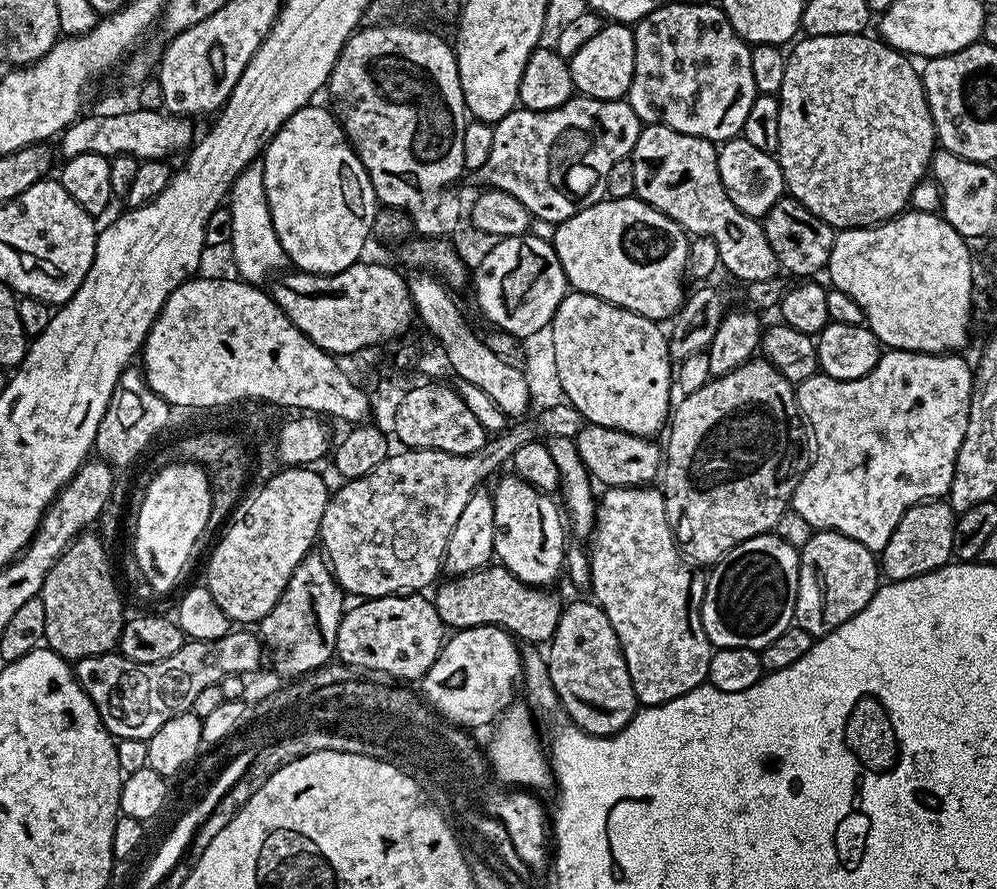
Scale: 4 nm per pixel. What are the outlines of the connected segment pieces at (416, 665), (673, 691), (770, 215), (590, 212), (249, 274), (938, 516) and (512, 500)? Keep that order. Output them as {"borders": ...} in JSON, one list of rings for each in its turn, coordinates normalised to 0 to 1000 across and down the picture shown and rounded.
{"borders":[[[[398,668],[365,673],[354,679],[344,690],[339,704],[339,742],[353,751],[366,751],[369,758],[382,756],[382,762],[397,767],[421,767],[447,720],[447,703],[436,678],[425,668]]],[[[643,547],[640,549],[610,549],[607,558],[603,557],[598,573],[598,593],[596,602],[593,604],[592,627],[594,639],[593,669],[599,679],[602,681],[612,697],[612,703],[620,715],[620,722],[626,732],[628,749],[631,750],[632,766],[635,768],[636,781],[639,782],[641,791],[646,794],[657,794],[667,792],[692,776],[702,773],[710,763],[712,754],[712,740],[715,736],[714,723],[708,718],[708,709],[704,709],[704,695],[702,694],[702,683],[706,672],[707,654],[698,652],[694,657],[694,643],[691,631],[687,629],[682,619],[682,613],[678,611],[678,605],[674,601],[674,593],[668,578],[668,565],[665,552],[658,547]]],[[[783,223],[764,245],[768,272],[772,272],[772,281],[776,281],[776,290],[783,303],[786,301],[791,312],[818,313],[830,300],[832,281],[839,271],[840,258],[835,256],[820,241],[812,241],[808,232],[793,223]]],[[[629,220],[628,223],[624,223],[623,225],[611,225],[609,223],[602,225],[596,232],[592,232],[588,236],[584,236],[580,241],[576,241],[570,247],[565,247],[563,252],[558,253],[558,262],[556,263],[556,268],[552,271],[554,276],[554,280],[560,286],[560,295],[564,295],[564,304],[566,305],[566,310],[569,313],[571,321],[577,327],[580,328],[587,328],[588,331],[592,331],[593,333],[599,333],[601,337],[606,337],[609,342],[618,342],[621,346],[626,346],[629,351],[635,351],[636,353],[640,353],[641,355],[647,355],[649,360],[656,360],[659,362],[667,362],[666,360],[673,361],[675,357],[679,354],[679,352],[683,348],[683,343],[686,341],[688,336],[688,327],[686,328],[686,310],[688,315],[688,307],[691,305],[692,301],[692,265],[691,262],[686,260],[684,254],[680,254],[680,250],[676,250],[670,244],[668,241],[664,241],[660,237],[659,234],[656,232],[652,232],[648,227],[644,227],[643,225],[638,224],[637,220]]],[[[254,182],[247,191],[243,191],[241,199],[233,206],[233,215],[227,226],[227,233],[231,236],[233,246],[231,282],[233,282],[233,292],[237,296],[236,309],[250,319],[264,321],[265,314],[268,316],[274,308],[280,307],[286,300],[284,297],[287,297],[283,272],[279,272],[279,263],[271,245],[265,213],[264,183]]],[[[947,560],[927,562],[924,567],[913,569],[913,574],[905,578],[905,587],[897,592],[897,601],[893,601],[893,610],[889,610],[889,614],[881,623],[884,645],[892,654],[912,652],[946,639],[957,625],[955,615],[960,579]]],[[[509,533],[492,550],[495,565],[496,629],[529,657],[554,659],[567,642],[566,613],[568,589],[563,573],[553,557],[527,543],[517,533]]]]}

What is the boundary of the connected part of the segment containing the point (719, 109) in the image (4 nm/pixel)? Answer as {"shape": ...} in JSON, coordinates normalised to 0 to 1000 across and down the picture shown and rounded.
{"shape":[[[663,3],[652,17],[639,22],[636,43],[636,88],[628,109],[630,118],[640,128],[643,141],[666,139],[684,151],[705,157],[725,160],[739,156],[745,150],[748,128],[756,119],[759,101],[752,80],[754,54],[732,29],[725,8],[718,4]]]}

